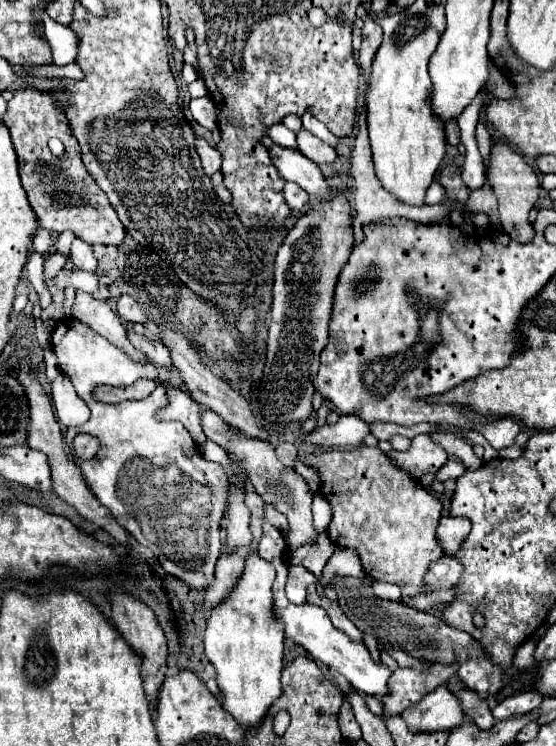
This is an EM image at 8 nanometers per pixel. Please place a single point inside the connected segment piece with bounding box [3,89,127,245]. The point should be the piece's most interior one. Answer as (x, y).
(67, 199)

